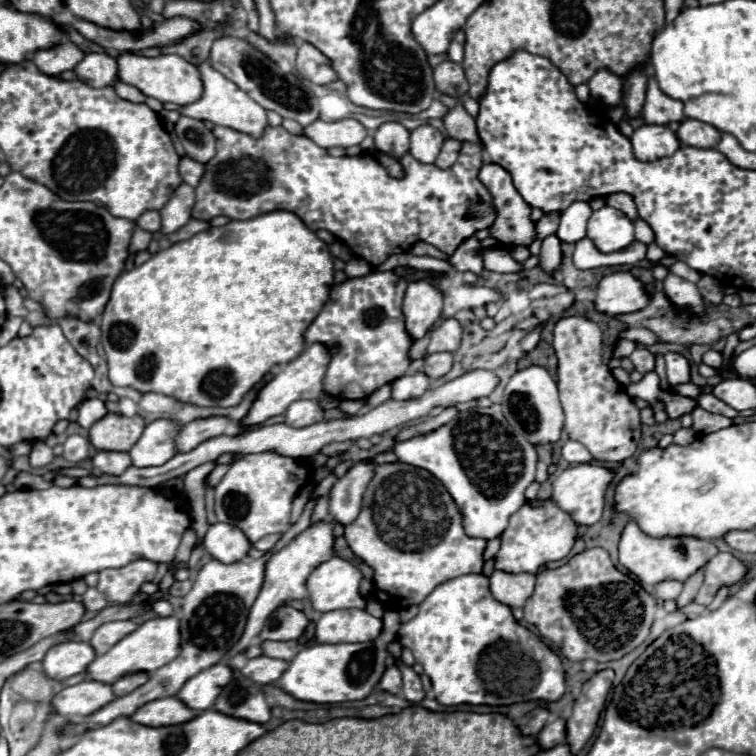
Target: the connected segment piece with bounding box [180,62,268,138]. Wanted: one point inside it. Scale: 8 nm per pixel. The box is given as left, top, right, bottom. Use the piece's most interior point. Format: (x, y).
(222, 102)

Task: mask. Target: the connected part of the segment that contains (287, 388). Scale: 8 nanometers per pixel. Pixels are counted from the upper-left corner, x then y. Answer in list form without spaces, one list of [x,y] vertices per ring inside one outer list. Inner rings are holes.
[[[308,344],[304,348],[304,352],[292,360],[290,364],[286,364],[282,368],[282,372],[278,372],[272,382],[268,382],[260,392],[258,392],[258,398],[254,400],[250,412],[246,414],[246,418],[242,420],[242,426],[250,426],[250,424],[262,424],[264,420],[272,418],[272,416],[278,416],[278,414],[284,414],[286,408],[296,402],[296,400],[302,400],[302,398],[320,398],[322,394],[322,380],[324,380],[324,374],[326,374],[326,368],[330,364],[330,348],[326,344]]]

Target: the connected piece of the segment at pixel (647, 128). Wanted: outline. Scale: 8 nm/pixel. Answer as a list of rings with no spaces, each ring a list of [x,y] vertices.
[[[644,124],[634,130],[632,152],[640,162],[652,162],[664,156],[672,156],[680,148],[680,140],[668,126],[652,126]]]

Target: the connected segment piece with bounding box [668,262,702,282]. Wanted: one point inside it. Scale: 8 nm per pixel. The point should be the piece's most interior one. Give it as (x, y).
(680, 269)

